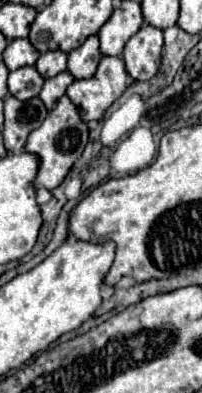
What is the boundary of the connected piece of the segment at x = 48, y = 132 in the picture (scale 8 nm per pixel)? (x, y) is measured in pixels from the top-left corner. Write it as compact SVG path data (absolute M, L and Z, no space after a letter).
M63 96L59 104L49 112L45 122L27 138L25 152L37 154L41 160L39 174L35 178L35 188L53 190L55 186L59 186L67 176L67 172L71 170L71 166L75 164L75 160L83 154L87 140L89 140L87 122L83 122L83 118L79 116L79 108L75 108L75 104L67 96Z

